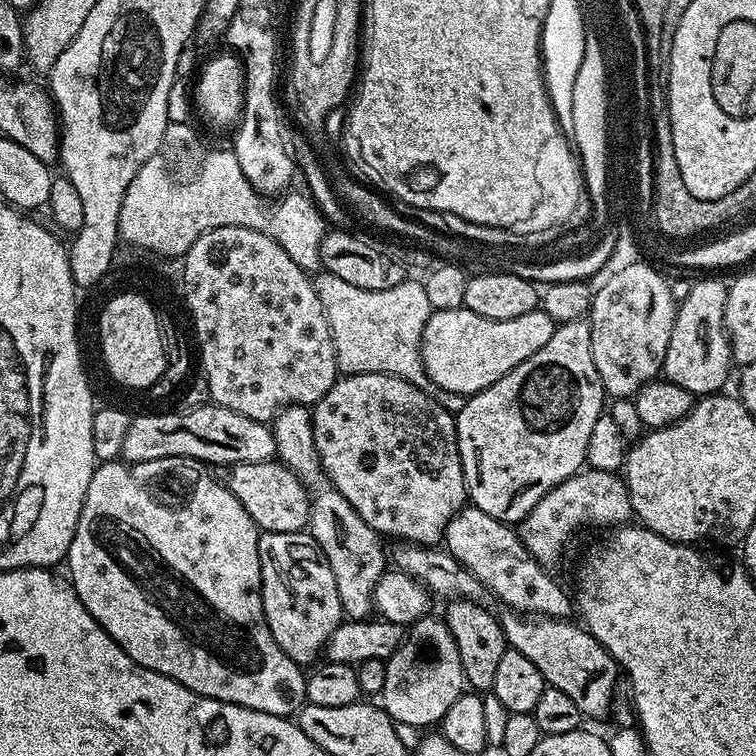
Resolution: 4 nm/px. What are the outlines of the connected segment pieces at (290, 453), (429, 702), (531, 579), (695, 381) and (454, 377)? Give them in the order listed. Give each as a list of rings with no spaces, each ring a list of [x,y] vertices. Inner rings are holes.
[[[287,404],[276,413],[270,427],[276,443],[276,456],[308,489],[308,528],[326,562],[330,562],[330,570],[334,570],[334,586],[338,586],[338,598],[344,607],[344,616],[350,620],[369,619],[374,612],[372,595],[390,564],[389,557],[388,560],[384,557],[385,541],[380,533],[362,522],[358,510],[354,510],[354,506],[342,498],[324,472],[320,455],[314,446],[312,408],[309,405]]]
[[[429,614],[421,618],[419,622],[411,625],[407,629],[404,641],[398,646],[398,650],[394,650],[394,654],[389,656],[386,661],[386,686],[382,693],[382,707],[389,713],[397,725],[403,726],[405,724],[408,728],[424,728],[420,730],[428,730],[431,726],[439,725],[440,719],[446,714],[446,710],[450,710],[450,705],[454,702],[454,698],[458,698],[466,691],[466,681],[464,678],[464,671],[462,670],[462,657],[458,654],[458,642],[454,642],[454,634],[450,634],[448,625],[444,623],[443,619],[434,618],[435,615]]]
[[[465,506],[446,526],[442,544],[460,565],[478,578],[485,590],[491,595],[493,592],[505,604],[505,609],[534,616],[547,612],[547,615],[557,618],[567,617],[568,611],[573,611],[573,597],[569,593],[567,596],[563,586],[548,573],[551,571],[537,562],[530,550],[526,550],[519,531],[513,525],[503,524],[482,510]]]
[[[700,280],[692,284],[690,294],[679,301],[674,318],[674,330],[670,330],[670,346],[666,346],[666,358],[662,369],[663,379],[690,390],[693,396],[711,396],[719,393],[728,380],[728,371],[734,368],[732,358],[732,341],[724,325],[724,311],[728,297],[728,284],[720,280]]]
[[[466,307],[454,310],[435,310],[426,322],[422,334],[420,343],[422,362],[428,372],[429,381],[433,385],[437,384],[440,392],[453,392],[467,398],[476,392],[481,392],[483,388],[490,387],[494,382],[498,382],[498,378],[510,374],[510,370],[526,362],[530,354],[538,354],[538,350],[542,350],[542,346],[550,342],[556,327],[550,314],[546,314],[543,310],[518,314],[518,318],[506,318],[505,320],[482,318],[482,314],[474,314],[474,310]]]

